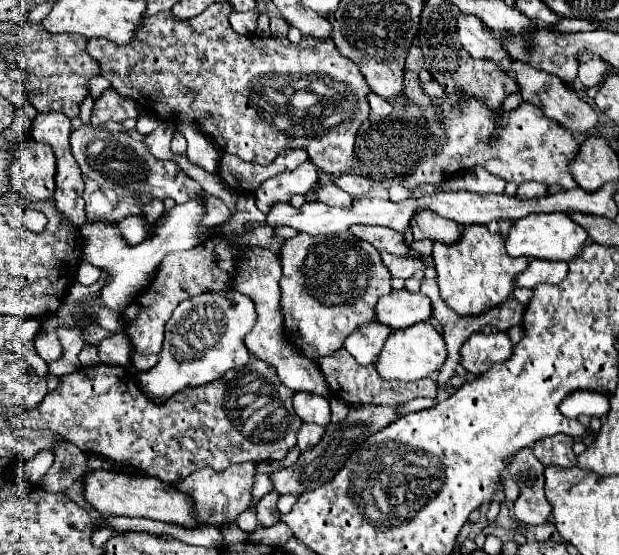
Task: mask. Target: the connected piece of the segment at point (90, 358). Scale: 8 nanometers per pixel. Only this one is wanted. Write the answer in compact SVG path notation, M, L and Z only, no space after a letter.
M84 345L82 351L78 353L78 359L80 359L80 365L84 365L84 367L88 367L88 365L98 365L98 363L100 363L94 345Z

